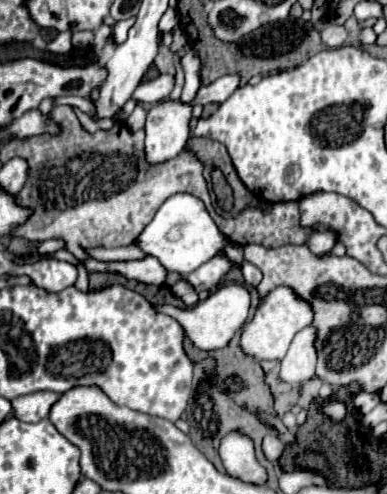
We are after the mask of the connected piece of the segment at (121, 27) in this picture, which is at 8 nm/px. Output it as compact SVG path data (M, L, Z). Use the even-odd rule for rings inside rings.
M130 17L130 19L126 19L126 21L118 21L118 23L114 25L112 33L114 33L114 39L116 39L116 43L122 43L122 41L126 41L128 29L134 25L134 21L136 21L136 17Z

